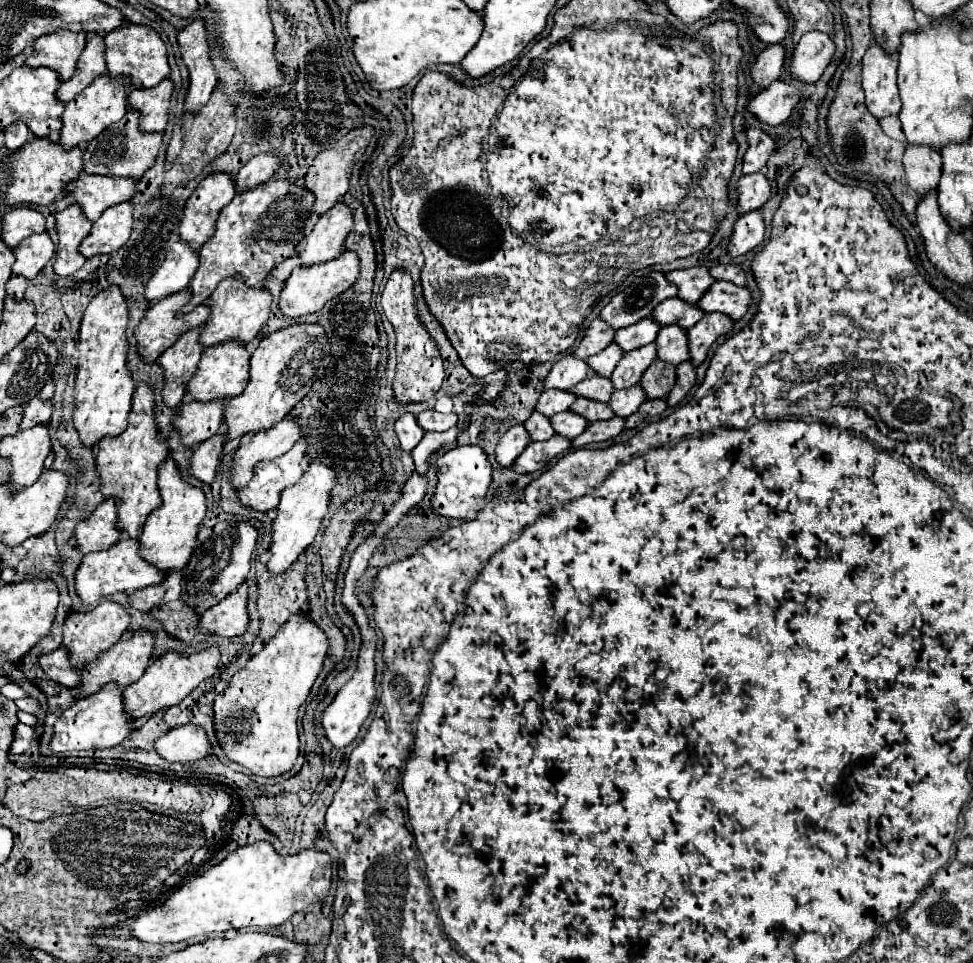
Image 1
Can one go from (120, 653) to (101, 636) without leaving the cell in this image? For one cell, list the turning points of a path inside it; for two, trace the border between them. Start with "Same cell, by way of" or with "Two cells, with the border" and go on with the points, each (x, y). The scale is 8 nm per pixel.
Two cells, with the border (81, 668), (85, 664), (95, 661), (100, 653), (104, 653), (104, 651), (116, 645), (124, 637)

